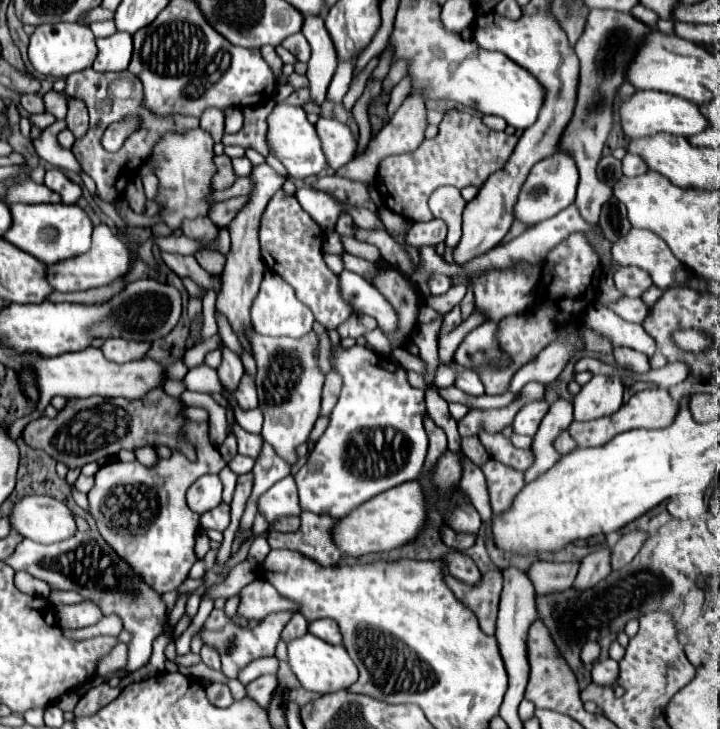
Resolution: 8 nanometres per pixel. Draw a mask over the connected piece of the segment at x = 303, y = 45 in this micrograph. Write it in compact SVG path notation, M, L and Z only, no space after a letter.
M297 33L297 35L287 37L281 45L283 45L289 53L293 53L297 61L303 61L303 63L307 63L307 61L309 61L311 49L309 49L309 43L307 43L307 39L303 37L303 33Z

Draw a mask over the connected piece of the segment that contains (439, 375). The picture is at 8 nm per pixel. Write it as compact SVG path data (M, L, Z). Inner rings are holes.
M439 367L435 373L435 385L437 387L451 387L456 381L455 369L451 367Z

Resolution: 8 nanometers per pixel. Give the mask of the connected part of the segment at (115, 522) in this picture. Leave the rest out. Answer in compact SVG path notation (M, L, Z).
M189 421L185 425L185 433L187 433L187 439L197 447L197 461L189 461L179 451L175 451L173 457L159 459L159 463L153 469L141 465L139 461L107 463L95 473L95 485L87 493L89 513L95 519L95 525L101 533L101 537L111 545L111 549L119 557L123 557L129 563L129 567L135 573L141 573L141 579L147 585L153 585L153 589L157 589L157 593L161 593L161 595L167 593L167 591L175 591L187 579L189 569L197 561L197 557L195 557L195 535L199 531L199 515L193 513L185 503L187 489L199 477L203 477L207 473L217 475L227 465L223 461L221 453L217 451L217 447L213 447L213 443L209 441L209 425L207 423Z

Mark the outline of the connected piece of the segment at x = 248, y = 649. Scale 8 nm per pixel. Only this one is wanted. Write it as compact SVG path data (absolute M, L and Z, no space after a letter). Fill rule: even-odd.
M213 609L211 615L209 615L209 619L207 619L205 625L203 625L201 637L203 637L205 645L211 645L211 647L215 647L215 649L219 651L221 663L223 663L223 667L221 667L223 675L225 675L227 679L237 679L237 673L239 673L247 663L251 663L251 661L255 661L255 659L259 659L259 657L275 655L275 647L277 647L277 643L279 643L281 631L283 631L283 627L289 623L289 617L291 617L291 615L293 615L293 613L271 613L269 617L265 617L263 621L259 621L255 627L243 629L243 627L235 627L235 623L229 621L223 611Z

